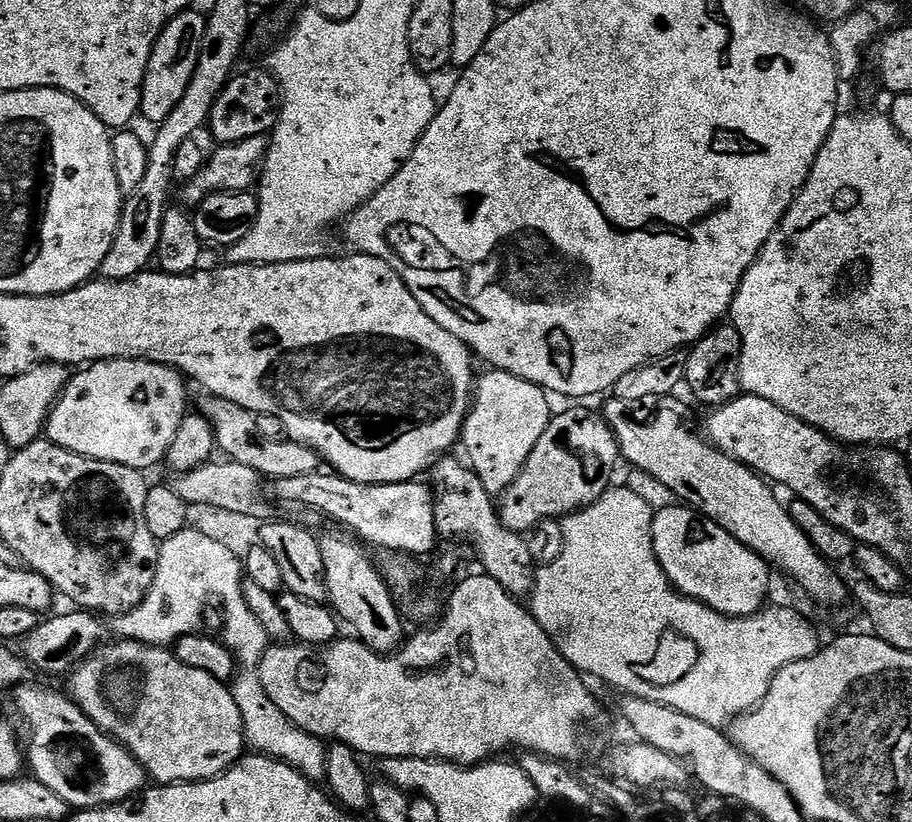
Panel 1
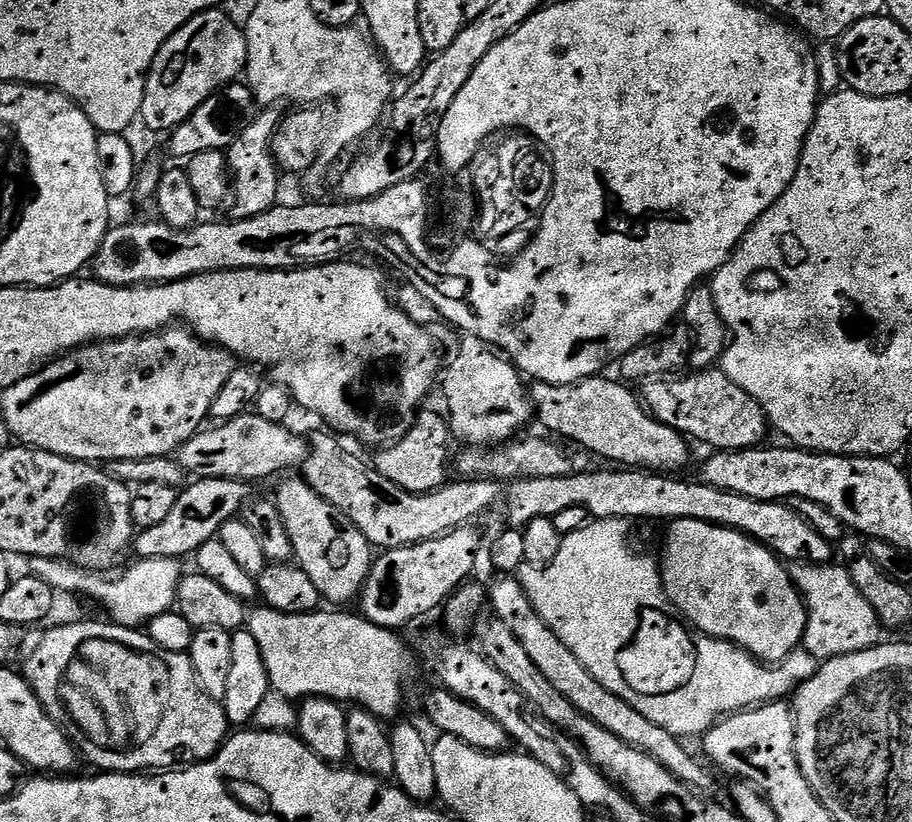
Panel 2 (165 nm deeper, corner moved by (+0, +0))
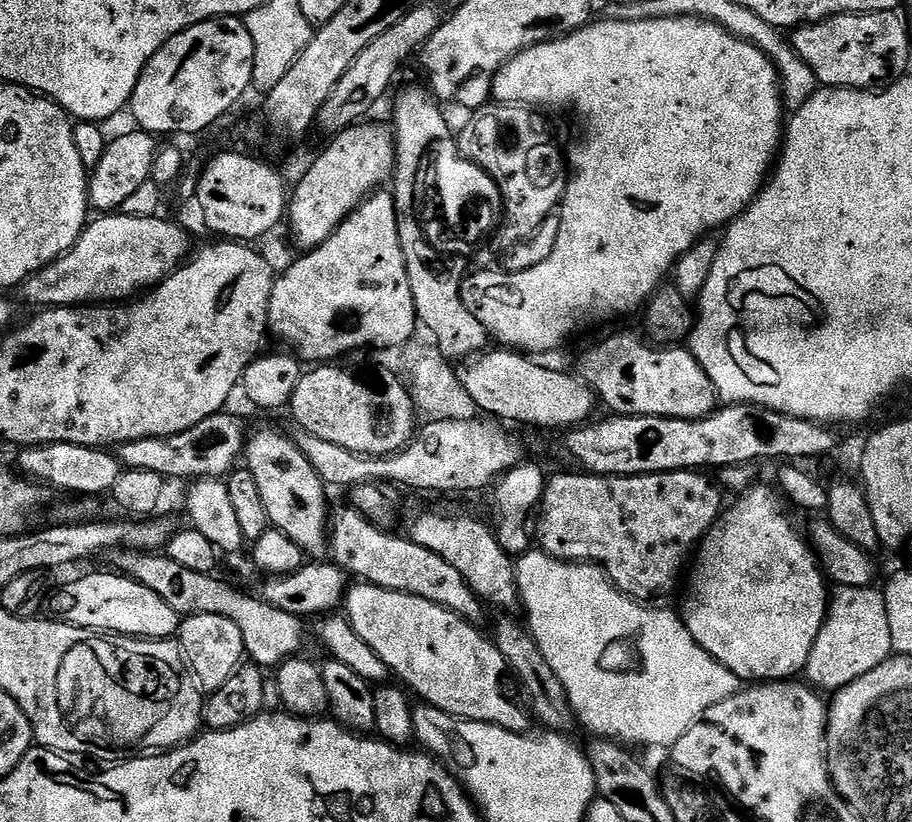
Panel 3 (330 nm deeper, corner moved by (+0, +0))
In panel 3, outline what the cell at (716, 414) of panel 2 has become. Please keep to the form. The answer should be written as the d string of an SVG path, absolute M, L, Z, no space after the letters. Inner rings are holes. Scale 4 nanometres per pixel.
M616 332L613 336L606 337L601 344L594 345L580 360L579 379L599 399L601 396L612 407L613 413L622 416L669 416L683 420L700 420L710 415L718 404L716 388L700 363L693 358L691 351L684 346L653 346L637 336L631 336L628 332Z

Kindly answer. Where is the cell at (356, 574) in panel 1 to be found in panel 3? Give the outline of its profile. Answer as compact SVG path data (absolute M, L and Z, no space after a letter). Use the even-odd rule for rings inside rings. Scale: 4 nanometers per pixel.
M260 428L249 435L242 452L246 471L254 474L258 482L258 494L262 494L262 506L266 506L268 523L280 529L290 542L297 544L309 557L316 558L330 544L330 512L327 512L326 485L310 466L293 439L287 440L272 428Z

